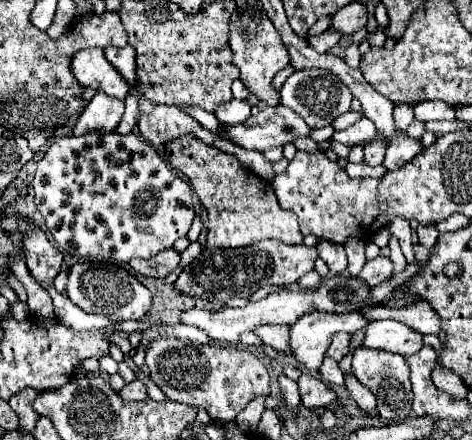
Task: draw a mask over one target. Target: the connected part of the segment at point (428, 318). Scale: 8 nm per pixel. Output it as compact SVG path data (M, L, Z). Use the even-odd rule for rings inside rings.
M416 301L416 303L404 305L400 309L386 309L382 305L364 307L362 313L368 315L370 321L374 321L374 319L396 319L396 321L406 323L408 327L412 327L420 335L440 335L440 317L424 301Z

